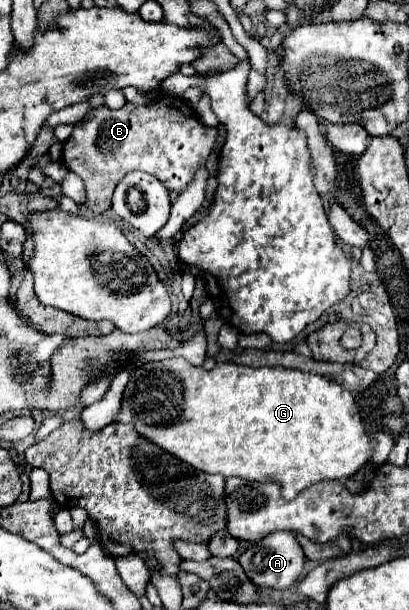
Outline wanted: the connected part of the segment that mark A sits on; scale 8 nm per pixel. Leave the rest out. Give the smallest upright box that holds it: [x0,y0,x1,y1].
[239,531,305,589]

